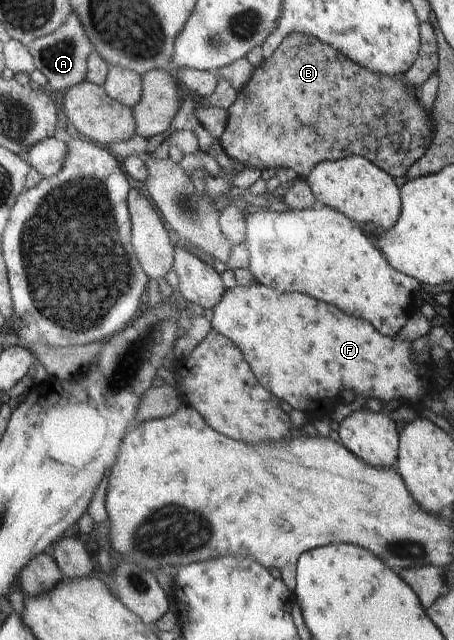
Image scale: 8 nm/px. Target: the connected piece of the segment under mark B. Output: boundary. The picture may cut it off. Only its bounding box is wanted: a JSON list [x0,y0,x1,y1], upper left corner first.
[218,32,432,179]

